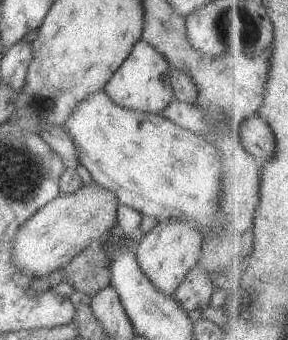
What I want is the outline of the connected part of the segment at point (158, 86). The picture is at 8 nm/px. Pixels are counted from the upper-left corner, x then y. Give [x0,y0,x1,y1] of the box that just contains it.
[104,39,177,114]

